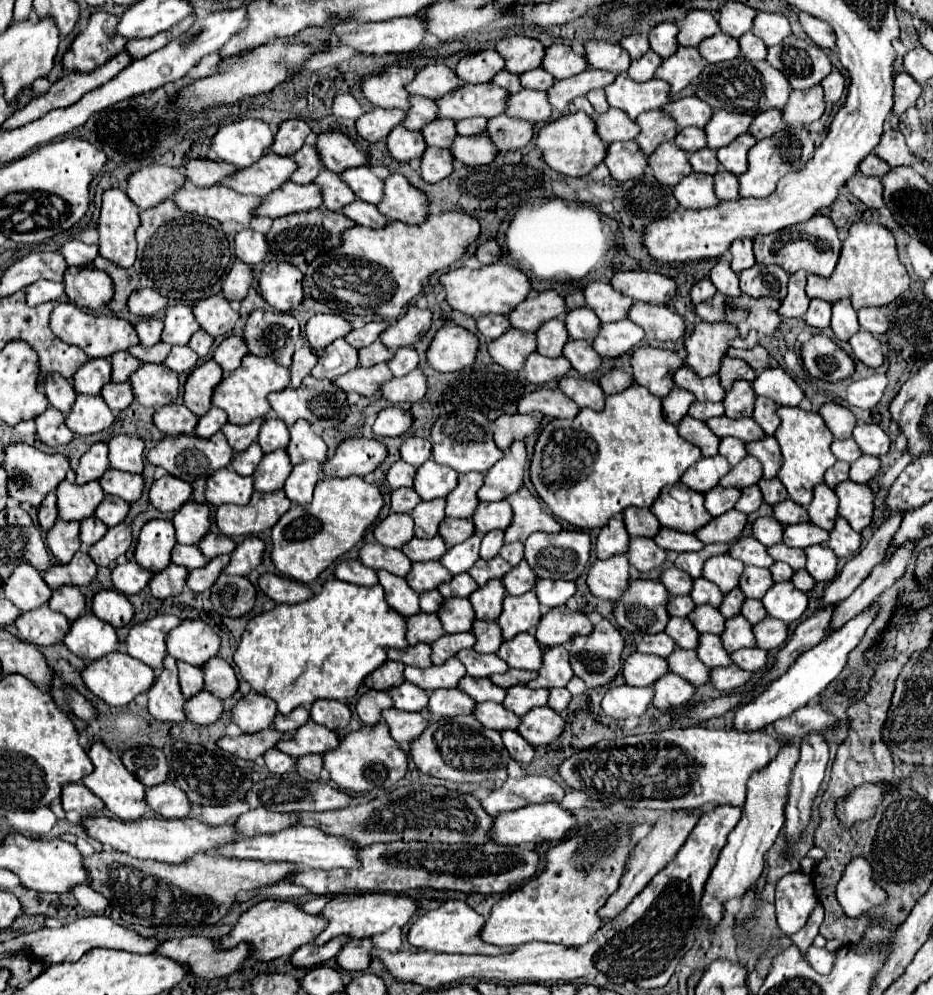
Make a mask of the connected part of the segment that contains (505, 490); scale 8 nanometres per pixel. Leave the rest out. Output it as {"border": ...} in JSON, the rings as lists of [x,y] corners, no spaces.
{"border":[[[515,441],[511,449],[505,451],[505,457],[499,463],[495,463],[495,467],[485,475],[485,483],[479,489],[479,499],[486,502],[500,501],[519,491],[523,485],[525,465],[525,441]]]}

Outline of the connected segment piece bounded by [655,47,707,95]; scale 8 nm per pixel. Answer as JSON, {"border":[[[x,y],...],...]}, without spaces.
{"border":[[[679,47],[675,55],[663,61],[663,67],[659,67],[655,77],[667,81],[671,85],[671,95],[677,95],[695,77],[699,77],[705,65],[707,61],[699,55],[695,47]]]}

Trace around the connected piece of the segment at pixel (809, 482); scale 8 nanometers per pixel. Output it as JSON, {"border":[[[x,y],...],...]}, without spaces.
{"border":[[[779,407],[781,427],[775,433],[775,439],[781,445],[783,453],[783,469],[779,471],[779,481],[785,485],[789,497],[807,507],[813,501],[813,489],[815,485],[823,483],[823,475],[829,467],[837,463],[837,457],[831,453],[833,435],[823,423],[823,417],[819,413],[805,411],[801,407]]]}

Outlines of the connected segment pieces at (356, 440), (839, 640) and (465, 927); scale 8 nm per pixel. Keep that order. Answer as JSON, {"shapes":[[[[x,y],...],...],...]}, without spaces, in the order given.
{"shapes":[[[[353,437],[345,439],[337,447],[335,457],[323,465],[323,471],[331,479],[347,479],[351,475],[365,477],[367,473],[373,473],[385,459],[387,447],[383,443],[365,437]]],[[[869,605],[863,613],[859,613],[857,617],[847,621],[843,627],[831,631],[819,645],[815,645],[815,647],[807,649],[805,653],[801,653],[799,659],[787,669],[787,673],[783,673],[779,679],[775,679],[753,701],[743,703],[741,707],[737,707],[735,719],[733,719],[733,729],[745,731],[745,733],[761,731],[767,725],[775,723],[777,719],[789,717],[795,709],[805,707],[811,699],[817,699],[823,693],[823,689],[827,689],[827,685],[839,677],[839,673],[847,665],[847,655],[859,645],[859,641],[863,639],[867,627],[877,617],[877,611],[879,611],[877,605]]],[[[445,901],[433,911],[427,911],[419,915],[411,929],[407,931],[407,941],[419,949],[419,951],[435,951],[435,953],[461,953],[461,955],[499,955],[505,949],[487,945],[479,941],[479,931],[483,927],[485,919],[475,913],[467,903],[463,901]]]]}

